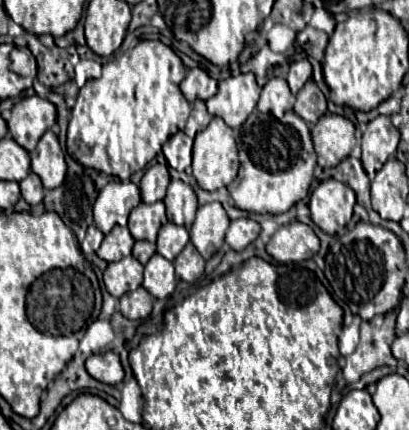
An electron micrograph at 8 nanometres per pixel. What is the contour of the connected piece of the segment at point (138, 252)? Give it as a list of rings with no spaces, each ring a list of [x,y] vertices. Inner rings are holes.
[[[135,241],[135,247],[133,247],[133,257],[145,265],[151,257],[155,255],[155,243],[147,243],[147,241]]]

